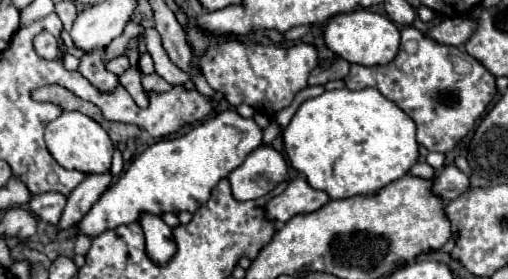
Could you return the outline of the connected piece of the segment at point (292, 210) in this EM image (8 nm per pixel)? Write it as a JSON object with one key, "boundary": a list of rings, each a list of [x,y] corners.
{"boundary":[[[303,177],[293,179],[287,189],[265,205],[265,219],[273,223],[287,223],[299,213],[313,213],[329,201],[325,191],[313,189]]]}

